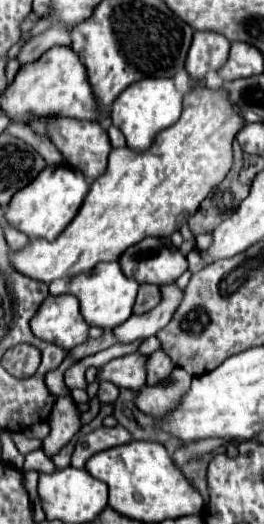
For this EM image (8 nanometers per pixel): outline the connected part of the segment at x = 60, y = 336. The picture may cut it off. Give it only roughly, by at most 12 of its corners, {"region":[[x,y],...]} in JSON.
{"region":[[47,296],[37,338],[71,350],[89,340],[79,298]]}

